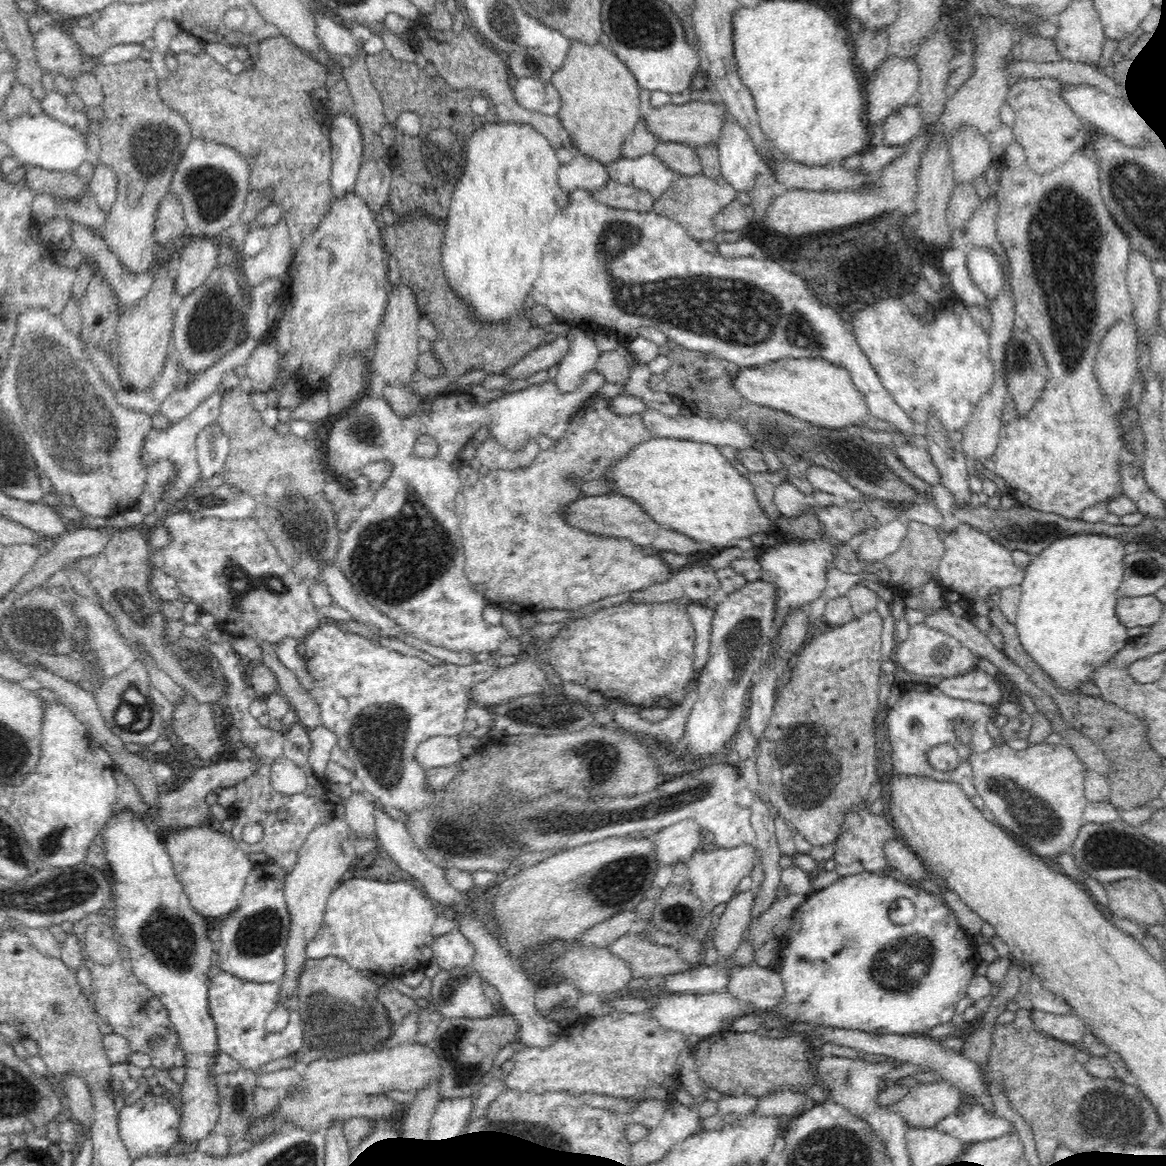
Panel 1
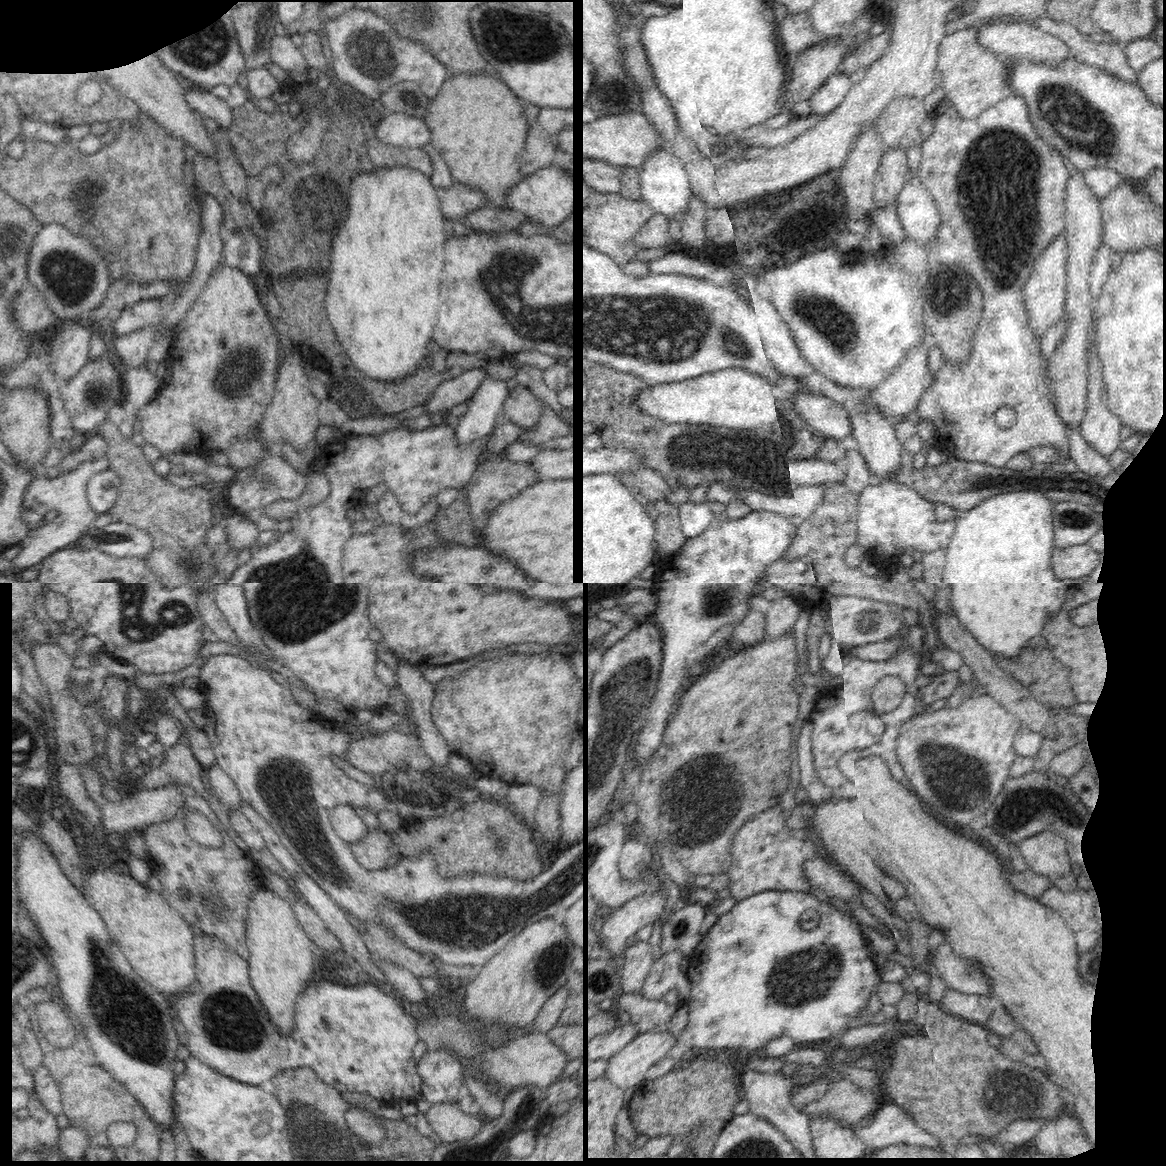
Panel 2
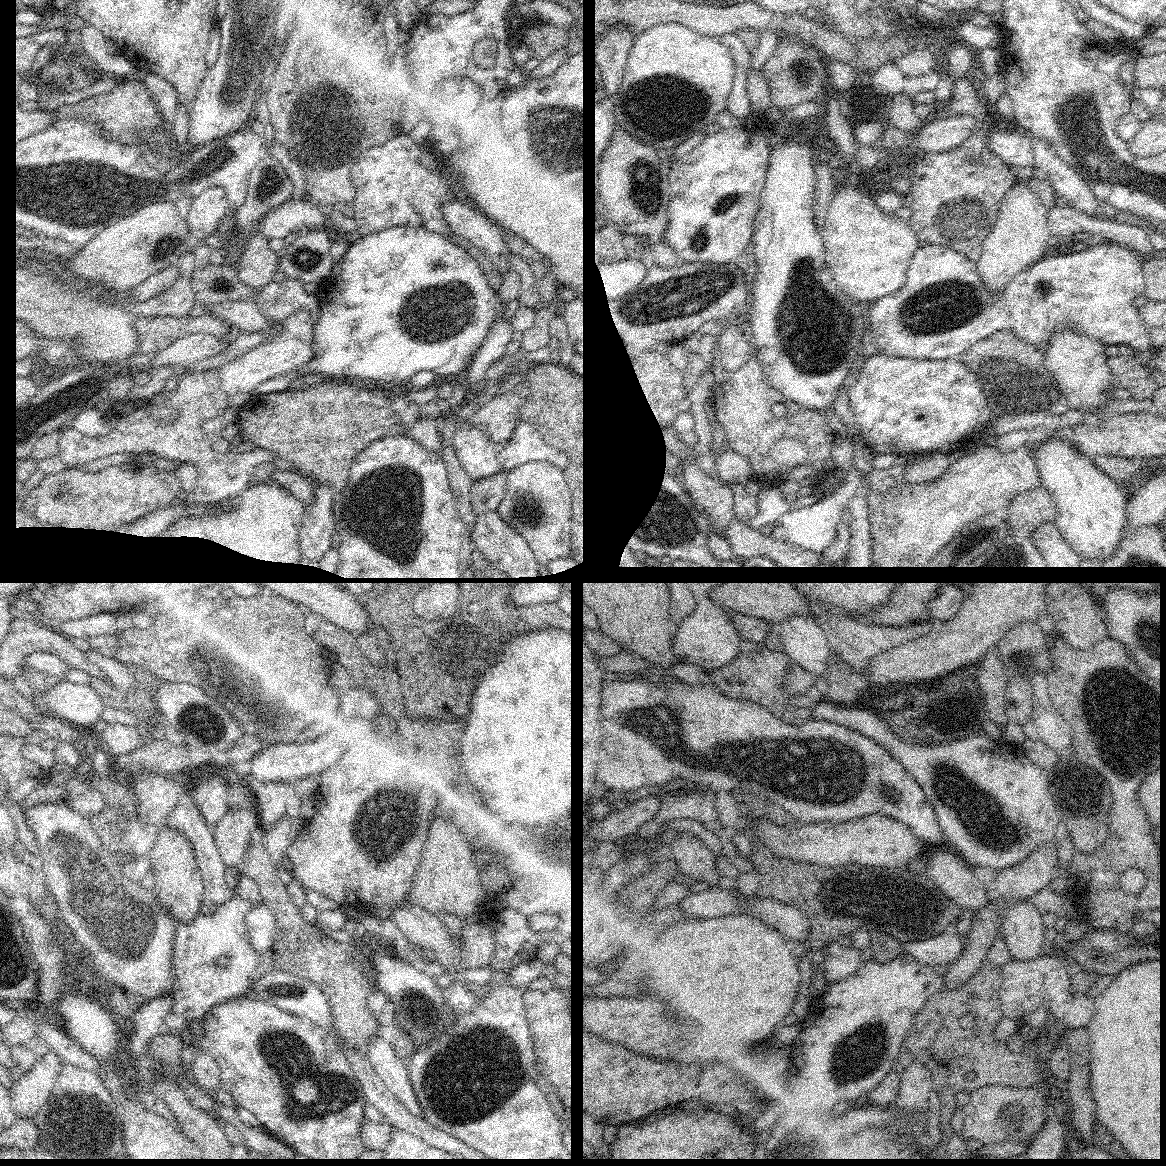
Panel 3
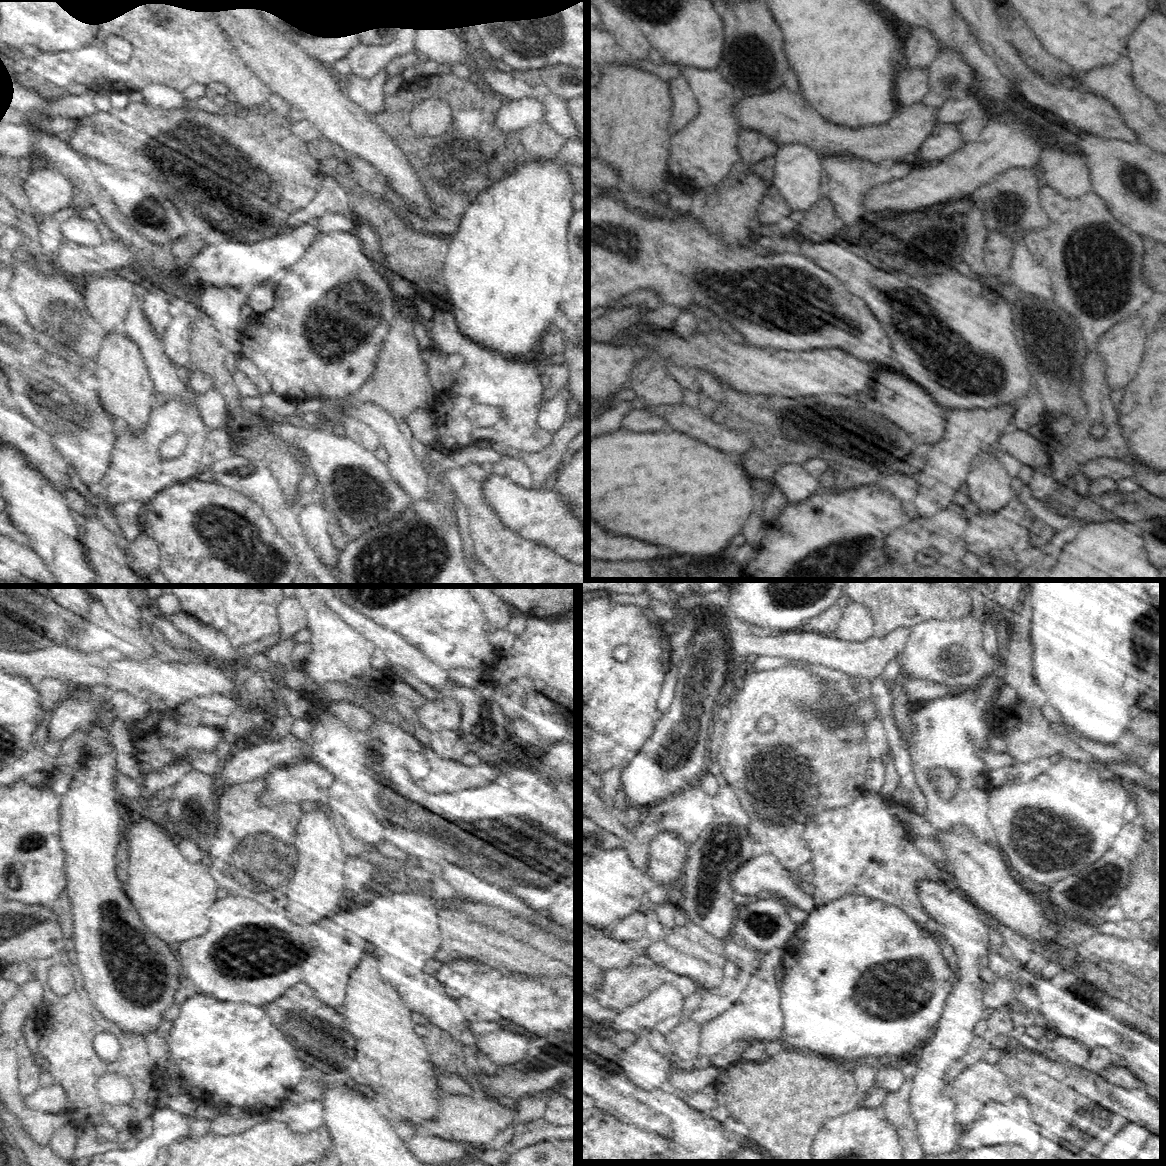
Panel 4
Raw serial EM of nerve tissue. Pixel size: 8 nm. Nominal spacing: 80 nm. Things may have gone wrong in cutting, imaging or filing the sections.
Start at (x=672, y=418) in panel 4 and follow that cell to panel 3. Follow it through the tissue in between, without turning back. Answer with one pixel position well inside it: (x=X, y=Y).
(x=791, y=924)

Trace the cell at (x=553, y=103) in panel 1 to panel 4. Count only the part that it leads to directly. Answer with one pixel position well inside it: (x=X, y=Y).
(x=514, y=116)

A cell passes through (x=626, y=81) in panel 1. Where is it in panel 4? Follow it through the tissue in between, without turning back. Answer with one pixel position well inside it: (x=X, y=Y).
(x=628, y=116)

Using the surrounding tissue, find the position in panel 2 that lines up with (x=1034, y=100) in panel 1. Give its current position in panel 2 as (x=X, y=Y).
(x=963, y=51)

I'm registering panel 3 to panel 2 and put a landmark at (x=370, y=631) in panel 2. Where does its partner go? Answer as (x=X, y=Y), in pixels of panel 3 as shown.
(x=546, y=1099)

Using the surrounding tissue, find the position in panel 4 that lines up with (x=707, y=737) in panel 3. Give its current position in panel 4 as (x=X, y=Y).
(x=672, y=258)

